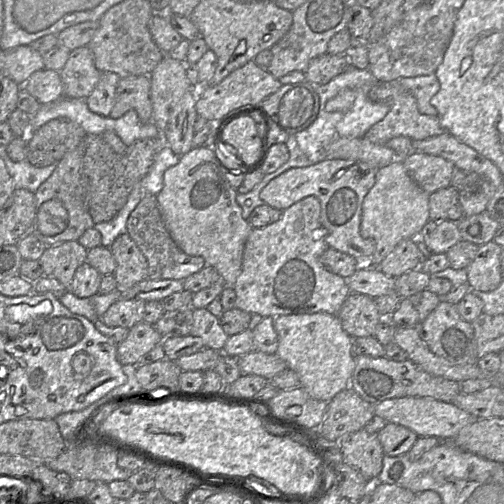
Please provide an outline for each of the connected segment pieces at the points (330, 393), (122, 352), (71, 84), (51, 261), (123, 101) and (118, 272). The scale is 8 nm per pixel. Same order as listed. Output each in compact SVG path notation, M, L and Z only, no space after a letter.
M325 312L280 315L273 322L278 335L276 355L297 373L300 386L311 398L329 402L336 394L350 387L355 368L353 338L343 330L337 315Z
M139 322L128 331L127 337L117 345L117 359L124 365L135 365L139 359L163 341L154 325Z
M89 46L72 50L59 73L63 85L63 96L76 99L86 99L102 74L95 66Z
M66 241L47 246L39 258L43 274L60 281L66 291L71 291L77 268L86 262L88 249L78 241Z
M149 75L120 78L109 116L120 118L129 110L135 110L142 123L152 121Z
M128 233L119 235L110 249L116 261L113 275L117 292L125 292L148 278L147 260Z

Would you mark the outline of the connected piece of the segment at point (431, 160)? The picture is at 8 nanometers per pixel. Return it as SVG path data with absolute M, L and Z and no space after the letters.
M411 152L402 162L412 179L428 194L451 186L455 167L443 157Z

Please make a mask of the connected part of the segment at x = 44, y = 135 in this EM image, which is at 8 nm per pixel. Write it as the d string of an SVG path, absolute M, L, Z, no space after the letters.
M69 118L49 120L28 136L26 160L36 167L58 163L86 135L85 130Z

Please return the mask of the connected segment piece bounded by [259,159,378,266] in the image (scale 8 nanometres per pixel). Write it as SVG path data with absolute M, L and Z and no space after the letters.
M324 159L305 167L293 167L273 178L259 193L263 202L280 211L285 210L307 196L315 196L321 204L321 224L326 229L328 248L346 253L361 263L371 260L375 251L375 243L360 234L362 203L375 183L376 169L374 166L359 160Z

